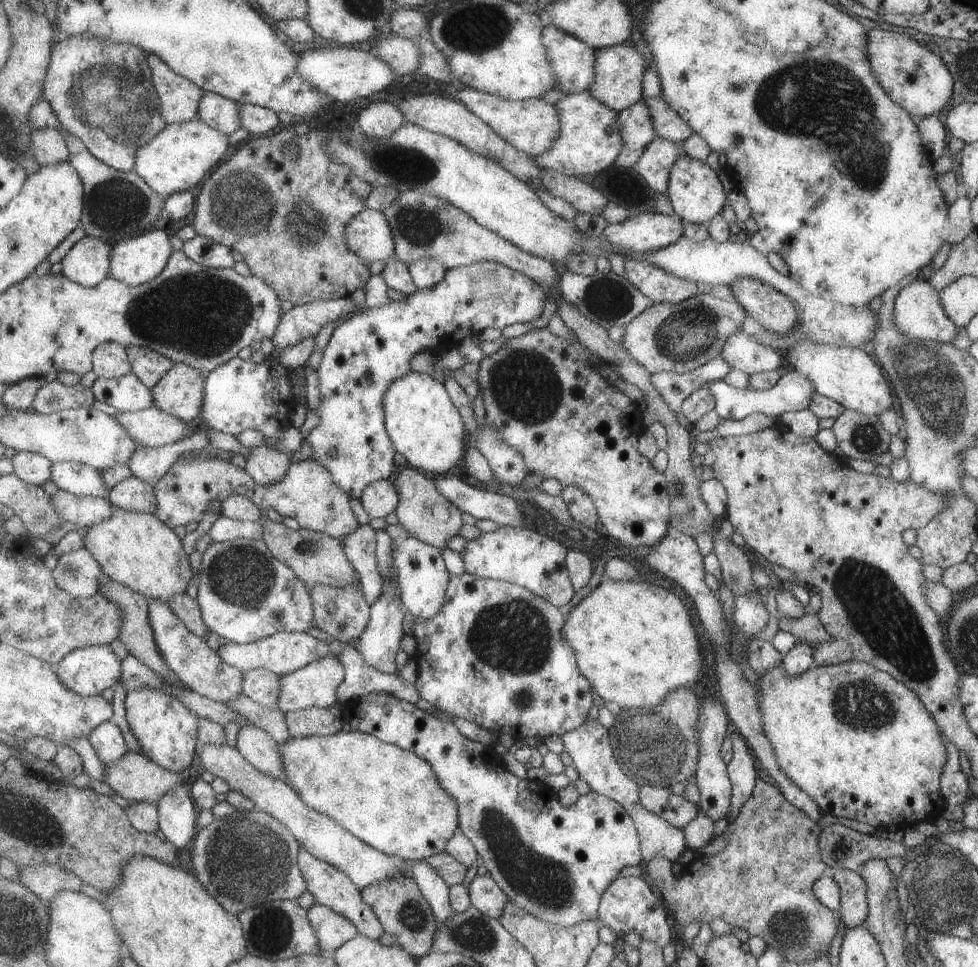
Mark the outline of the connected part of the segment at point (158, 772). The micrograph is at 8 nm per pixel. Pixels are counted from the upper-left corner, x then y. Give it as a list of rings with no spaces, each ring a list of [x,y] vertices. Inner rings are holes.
[[[131,749],[117,762],[105,765],[107,771],[103,782],[107,783],[112,790],[130,802],[147,801],[157,804],[158,800],[172,788],[182,785],[179,773],[174,773],[159,766],[153,759],[149,759],[145,753],[133,752]]]

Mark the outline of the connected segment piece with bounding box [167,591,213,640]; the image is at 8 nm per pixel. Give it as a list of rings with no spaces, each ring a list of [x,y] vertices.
[[[187,591],[174,594],[167,601],[191,632],[205,640],[207,640],[209,633],[213,633],[204,621],[199,601],[194,599]]]

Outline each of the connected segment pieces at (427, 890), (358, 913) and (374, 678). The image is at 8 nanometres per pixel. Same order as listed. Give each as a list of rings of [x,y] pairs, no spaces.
[[[428,861],[415,862],[412,874],[430,902],[439,923],[448,921],[456,912],[450,897],[450,886],[442,874]]]
[[[303,846],[299,862],[303,876],[306,878],[308,884],[308,891],[315,896],[317,903],[331,907],[331,910],[350,918],[351,922],[355,923],[355,926],[358,927],[362,935],[376,941],[381,940],[381,936],[386,932],[383,923],[380,921],[378,914],[375,914],[375,908],[371,908],[363,900],[361,888],[359,888],[356,882],[351,880],[349,875],[346,875],[345,872],[339,870],[331,863],[315,858],[315,855],[312,855]]]
[[[329,641],[330,647],[334,650],[337,658],[342,662],[342,665],[346,668],[346,679],[339,685],[337,689],[338,703],[342,706],[347,704],[349,700],[355,700],[361,698],[366,694],[374,692],[381,692],[394,694],[398,699],[406,700],[411,704],[417,704],[421,700],[422,696],[420,690],[417,688],[416,683],[407,683],[399,673],[387,674],[377,670],[374,666],[371,666],[363,656],[363,653],[359,649],[349,646],[348,643],[341,641]]]

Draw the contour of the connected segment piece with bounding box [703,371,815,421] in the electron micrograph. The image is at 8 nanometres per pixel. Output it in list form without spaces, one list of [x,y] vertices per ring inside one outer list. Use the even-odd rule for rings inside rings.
[[[786,371],[781,378],[767,390],[758,391],[751,387],[737,388],[727,384],[723,379],[710,380],[703,384],[714,399],[714,409],[720,419],[736,421],[753,413],[761,413],[768,417],[778,417],[787,411],[798,411],[808,408],[814,388],[802,375],[795,371]]]

